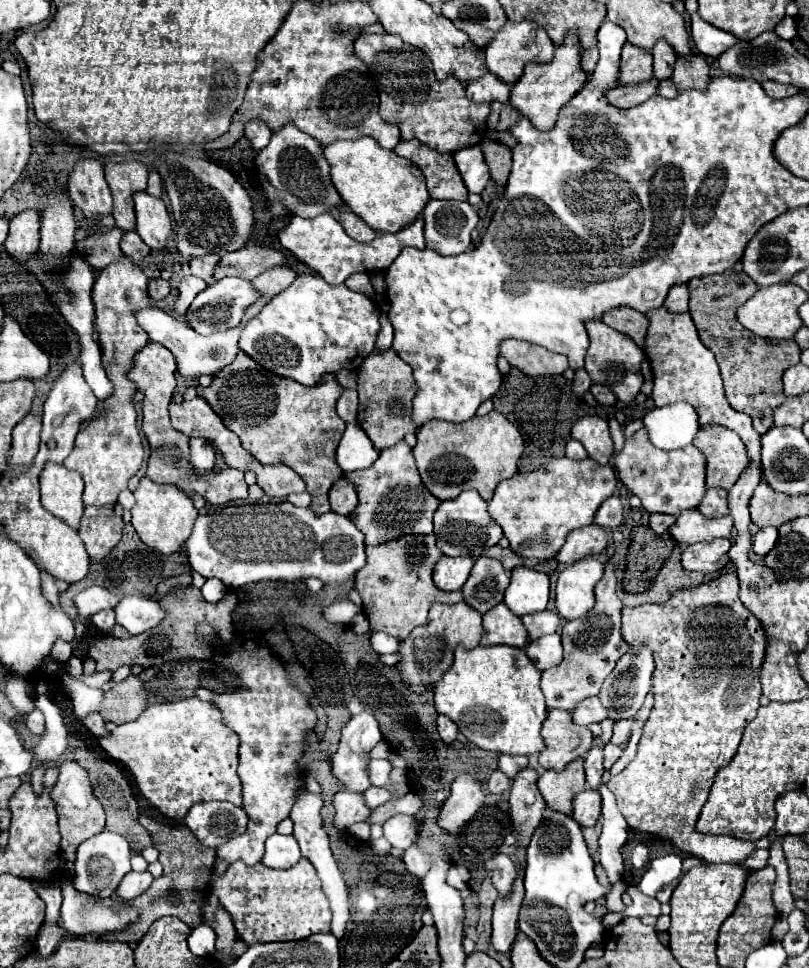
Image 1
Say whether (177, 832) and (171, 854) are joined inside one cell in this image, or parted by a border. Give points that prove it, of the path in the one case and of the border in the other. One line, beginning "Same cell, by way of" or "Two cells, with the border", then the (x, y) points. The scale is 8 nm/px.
Same cell, by way of (177, 845)

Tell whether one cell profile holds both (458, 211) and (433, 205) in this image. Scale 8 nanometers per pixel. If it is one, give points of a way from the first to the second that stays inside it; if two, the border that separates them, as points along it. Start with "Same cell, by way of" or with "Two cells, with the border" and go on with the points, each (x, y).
Same cell, by way of (445, 203)

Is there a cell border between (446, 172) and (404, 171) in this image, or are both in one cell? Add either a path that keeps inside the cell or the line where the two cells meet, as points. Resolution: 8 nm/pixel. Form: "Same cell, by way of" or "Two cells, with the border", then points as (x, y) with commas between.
Two cells, with the border (394, 149), (398, 156), (407, 158), (420, 168), (422, 174), (424, 174), (427, 191), (431, 199)

